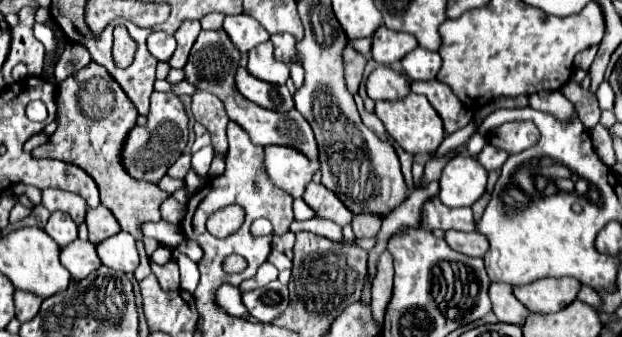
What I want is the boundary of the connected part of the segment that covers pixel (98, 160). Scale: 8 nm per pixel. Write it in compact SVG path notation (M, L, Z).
M96 62L72 74L58 86L58 128L50 142L32 150L36 158L56 158L80 166L90 174L100 190L100 202L116 216L120 228L142 240L142 224L160 220L160 204L168 198L156 184L134 180L126 174L120 154L126 134L136 124L138 110L118 86L118 82Z

